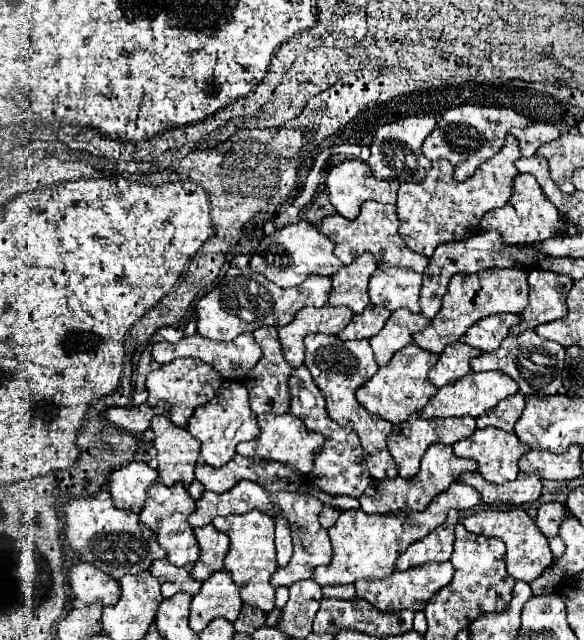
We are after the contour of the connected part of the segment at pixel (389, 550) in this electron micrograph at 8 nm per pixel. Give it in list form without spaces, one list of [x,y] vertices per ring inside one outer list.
[[[457,482],[449,492],[443,492],[429,504],[423,512],[398,511],[389,514],[367,514],[359,510],[345,510],[341,512],[339,520],[329,528],[329,538],[333,544],[333,560],[327,566],[317,568],[315,580],[321,586],[335,586],[335,584],[355,584],[361,578],[387,578],[395,572],[395,560],[403,554],[413,542],[425,538],[437,526],[447,520],[449,508],[469,510],[481,504],[481,494],[465,484]]]

